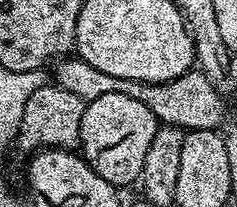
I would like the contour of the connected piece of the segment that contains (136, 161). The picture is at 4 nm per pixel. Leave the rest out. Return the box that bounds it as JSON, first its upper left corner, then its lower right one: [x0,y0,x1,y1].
[78,93,161,189]

